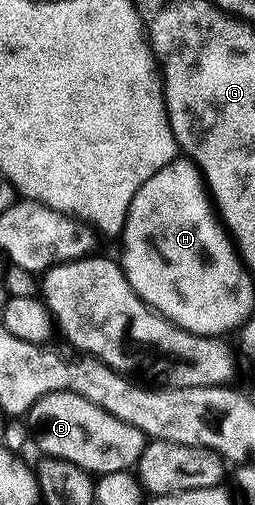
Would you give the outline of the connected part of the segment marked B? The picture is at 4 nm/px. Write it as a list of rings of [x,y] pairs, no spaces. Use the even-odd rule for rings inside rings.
[[[67,389],[52,391],[36,399],[29,413],[25,414],[24,421],[29,436],[32,441],[34,437],[45,456],[67,460],[91,475],[133,470],[148,440],[140,427],[132,427],[132,423],[116,419],[116,415],[104,411],[104,407],[84,399],[84,395],[69,393]]]

